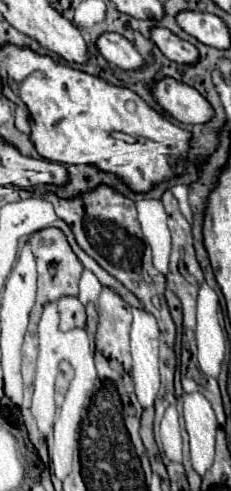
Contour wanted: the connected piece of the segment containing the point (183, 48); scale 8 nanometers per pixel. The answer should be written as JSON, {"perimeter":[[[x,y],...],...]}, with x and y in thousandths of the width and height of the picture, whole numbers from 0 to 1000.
{"perimeter":[[[662,53],[654,57],[654,81],[671,86],[671,94],[749,126],[775,130],[827,130],[861,118],[861,106],[835,90],[784,81],[775,73],[758,73],[740,61],[697,57],[697,53]]]}

